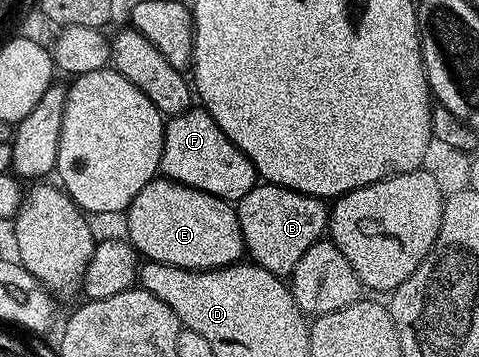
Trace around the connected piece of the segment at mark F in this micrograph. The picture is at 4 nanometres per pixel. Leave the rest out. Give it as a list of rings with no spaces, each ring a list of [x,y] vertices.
[[[192,106],[166,121],[159,172],[168,180],[176,180],[178,184],[208,192],[228,202],[238,202],[257,183],[253,162],[249,162],[246,154],[201,106]]]

